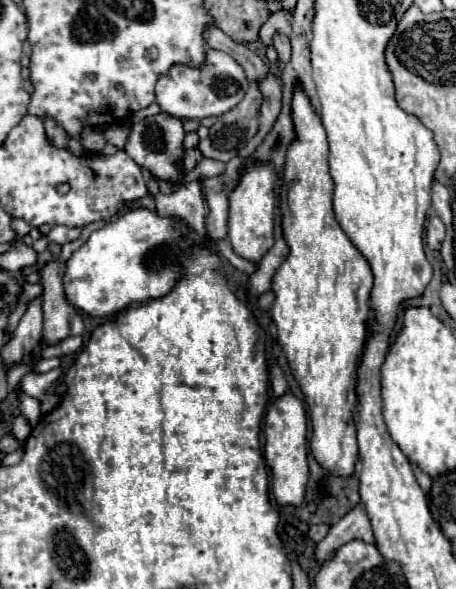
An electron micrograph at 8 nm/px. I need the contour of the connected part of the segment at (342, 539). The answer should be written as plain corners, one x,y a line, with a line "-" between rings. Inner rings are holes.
356,504
346,516
340,518
340,522
336,522
328,536
316,546
316,558
318,562
324,562
332,556
332,552
354,540
354,538
360,538
364,542
374,542
374,534
372,534
372,528
370,528
370,520
366,516
366,510
362,504

